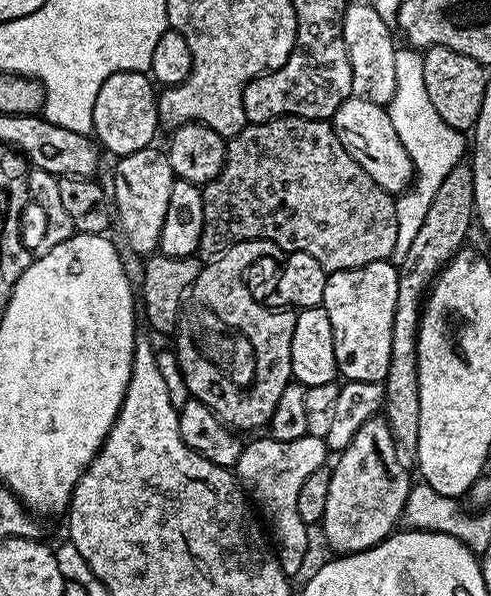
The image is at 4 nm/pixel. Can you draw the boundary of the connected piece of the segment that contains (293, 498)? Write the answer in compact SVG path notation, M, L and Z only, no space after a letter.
M306 435L295 438L295 442L279 442L272 438L253 440L246 443L239 454L239 462L235 469L238 484L246 497L255 505L256 511L269 523L268 531L277 535L275 555L283 574L296 578L305 564L305 547L309 544L310 529L299 518L297 509L299 489L307 477L315 474L315 470L326 467L327 449L325 441L319 436Z

